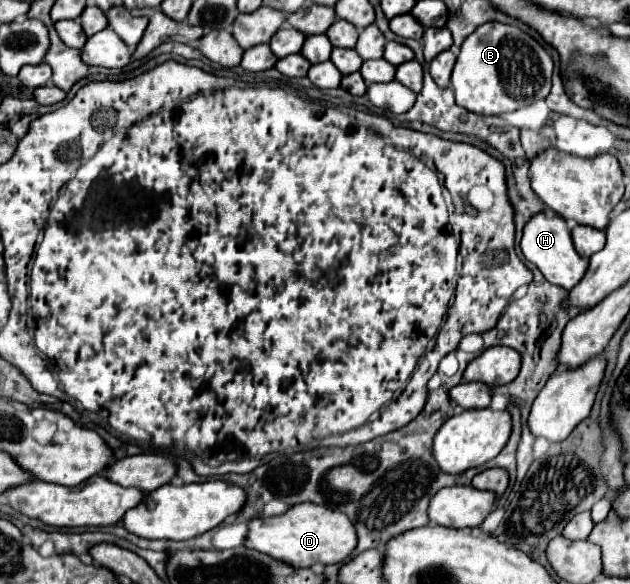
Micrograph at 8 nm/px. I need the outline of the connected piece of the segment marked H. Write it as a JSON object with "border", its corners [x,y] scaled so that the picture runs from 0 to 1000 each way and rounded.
{"border":[[[863,365],[844,372],[832,389],[825,423],[829,423],[832,440],[857,461],[857,467],[863,471],[867,481],[873,481],[873,485],[879,485],[898,498],[905,498],[911,488],[917,488],[921,478],[927,474],[930,461],[933,461],[933,447],[927,447],[911,430],[911,420],[905,409],[905,392],[898,389],[898,378],[892,372],[870,375]]]}

